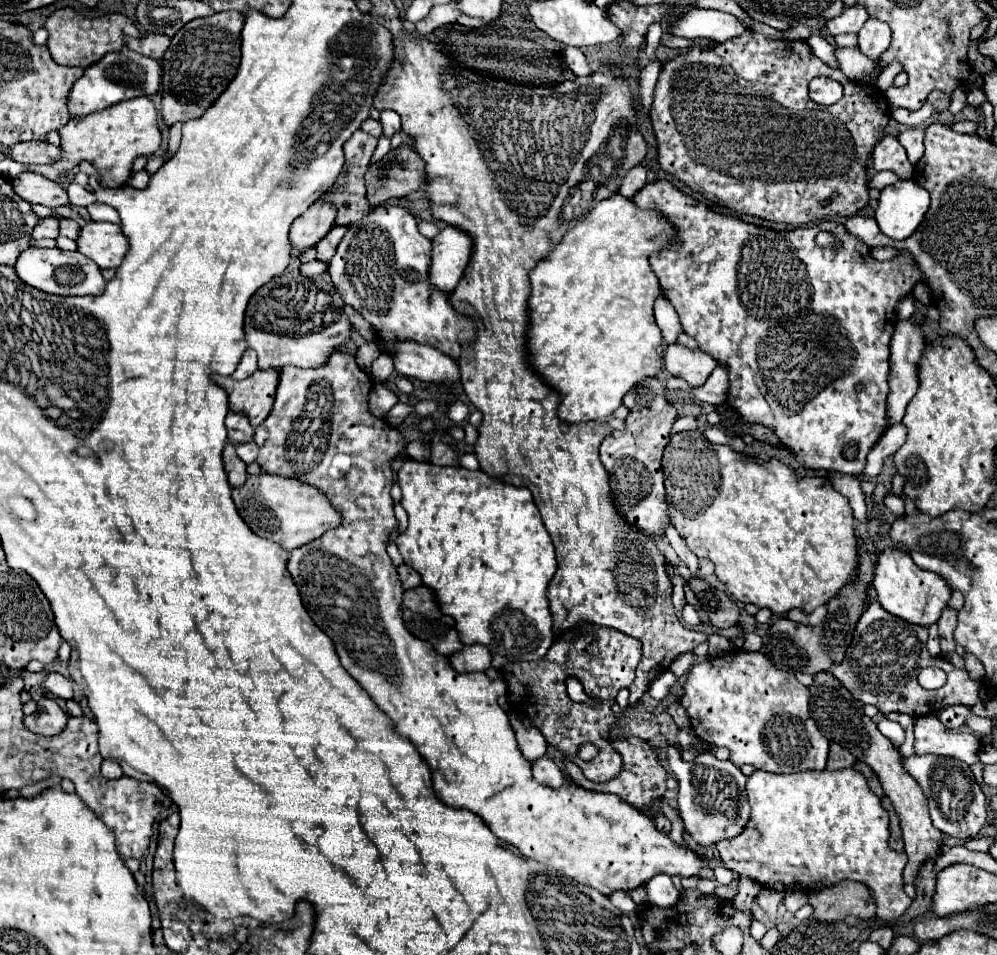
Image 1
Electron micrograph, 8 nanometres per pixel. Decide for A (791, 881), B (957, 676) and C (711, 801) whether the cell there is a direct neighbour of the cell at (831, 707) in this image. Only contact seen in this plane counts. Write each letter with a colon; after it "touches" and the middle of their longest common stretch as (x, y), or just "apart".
A: touches (904, 867)
B: touches (846, 688)
C: apart

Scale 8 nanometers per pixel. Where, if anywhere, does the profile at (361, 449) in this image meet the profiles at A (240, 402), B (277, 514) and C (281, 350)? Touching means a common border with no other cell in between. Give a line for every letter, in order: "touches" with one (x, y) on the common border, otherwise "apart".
A: touches (273, 399)
B: touches (324, 497)
C: touches (312, 366)

